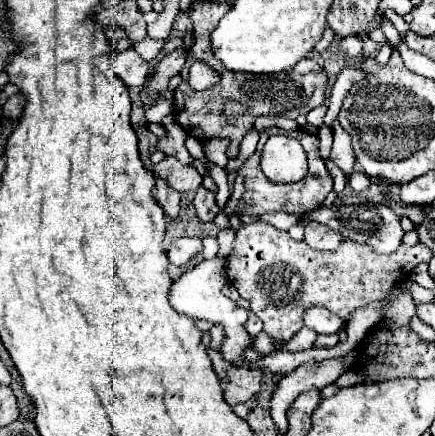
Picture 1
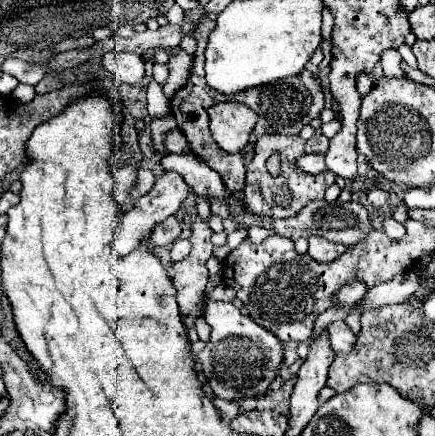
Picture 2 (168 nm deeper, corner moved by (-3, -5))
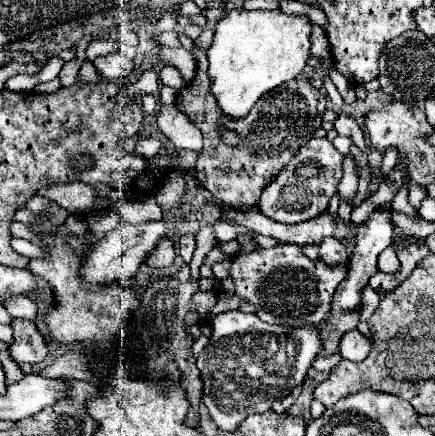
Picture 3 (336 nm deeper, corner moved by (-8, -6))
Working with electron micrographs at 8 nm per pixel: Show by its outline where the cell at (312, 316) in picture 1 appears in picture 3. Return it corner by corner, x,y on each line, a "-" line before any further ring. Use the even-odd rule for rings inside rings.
358,330
346,332
340,342
340,354
346,360
362,362
368,356
368,338

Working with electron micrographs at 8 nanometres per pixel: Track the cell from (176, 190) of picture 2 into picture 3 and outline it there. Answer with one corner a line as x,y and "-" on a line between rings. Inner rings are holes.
152,220
152,222
142,222
138,226
118,226
116,230
112,230
110,234
104,236
104,240
98,240
92,248
92,252
86,256
84,266
80,270
84,282
88,286
96,286
96,284
108,284
108,282
116,282
116,280
126,280
126,278
134,278
136,270
140,268
140,264
146,262
146,256
150,250
156,248
158,240
164,236
168,228
168,222
162,220

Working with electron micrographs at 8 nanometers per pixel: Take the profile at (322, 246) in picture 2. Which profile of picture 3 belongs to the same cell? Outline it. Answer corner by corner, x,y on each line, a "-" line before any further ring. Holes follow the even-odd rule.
328,238
320,244
320,256
318,258
324,260
326,264
342,264
348,260
346,246
336,238

